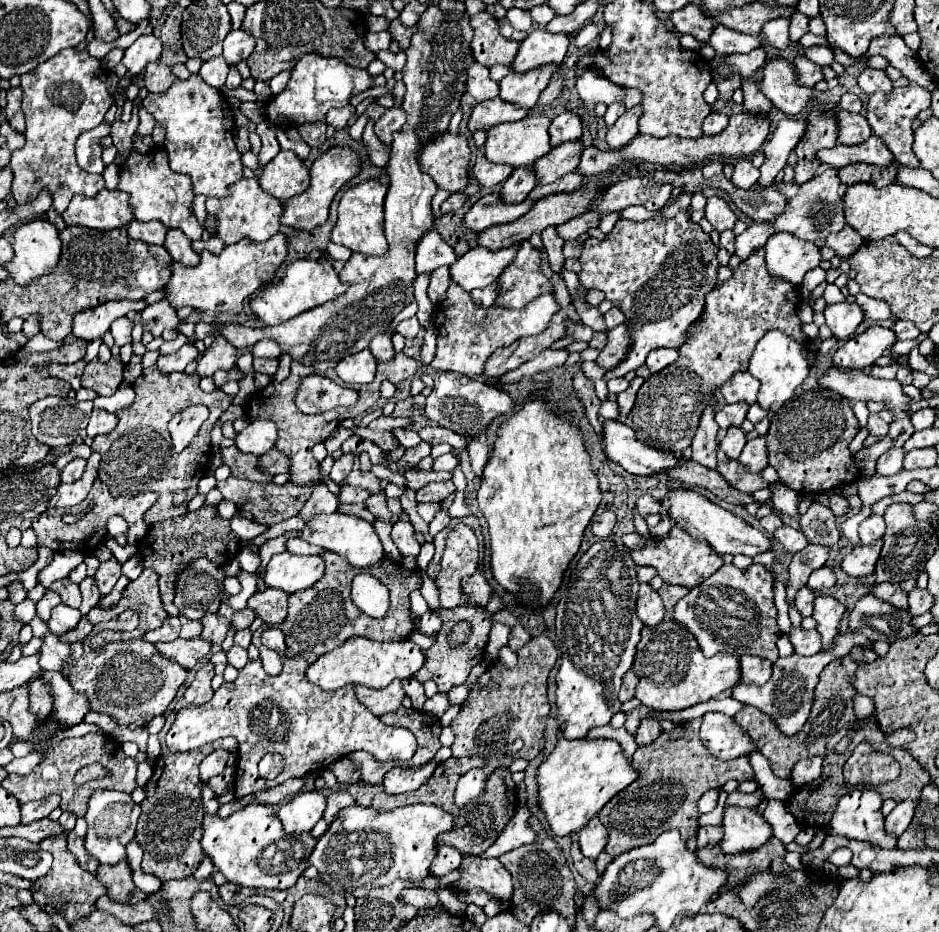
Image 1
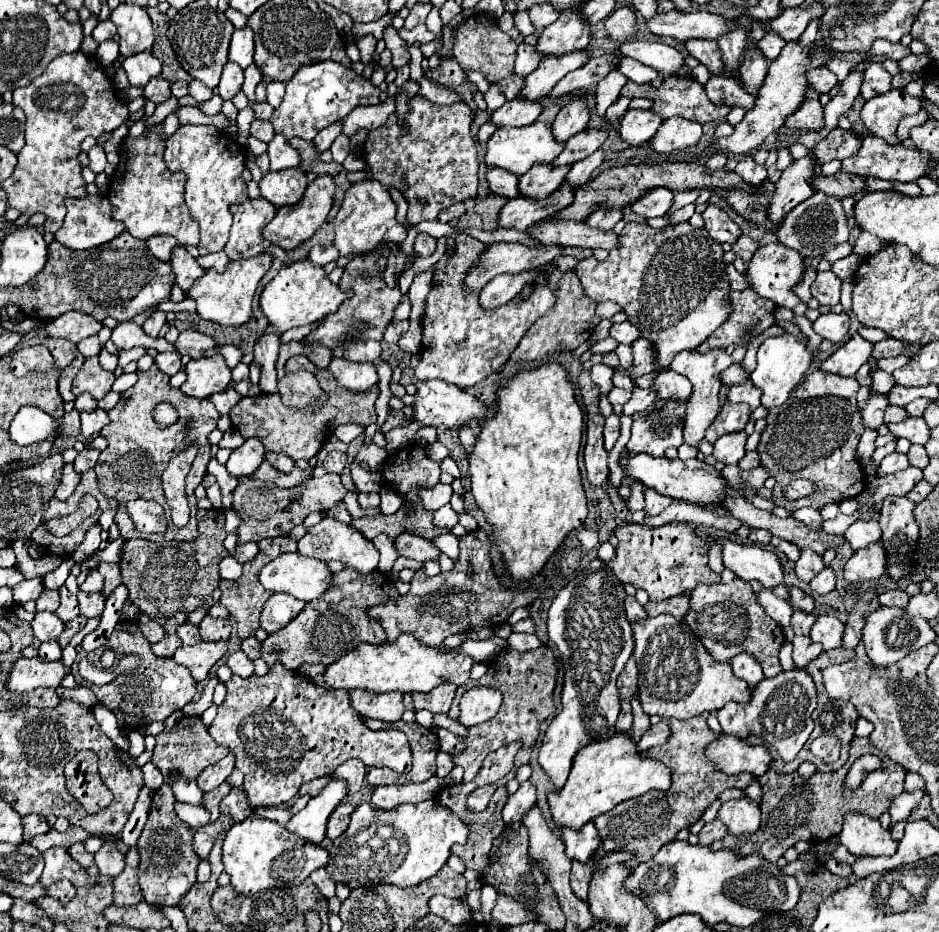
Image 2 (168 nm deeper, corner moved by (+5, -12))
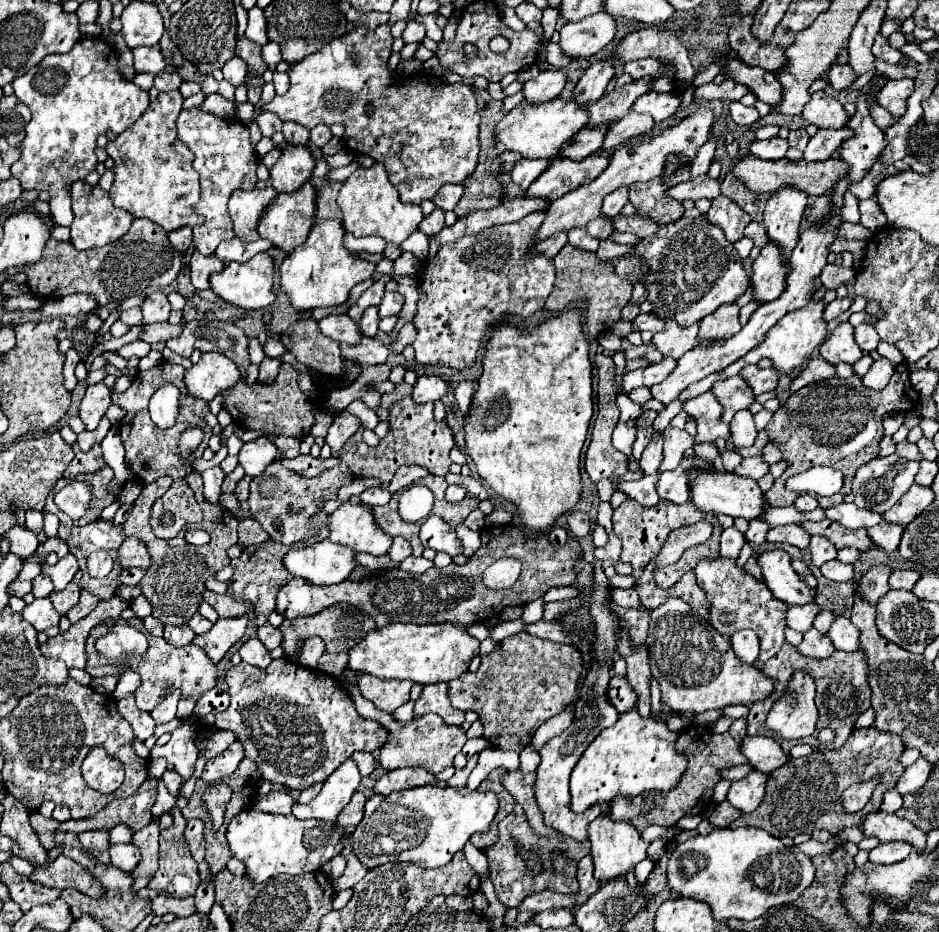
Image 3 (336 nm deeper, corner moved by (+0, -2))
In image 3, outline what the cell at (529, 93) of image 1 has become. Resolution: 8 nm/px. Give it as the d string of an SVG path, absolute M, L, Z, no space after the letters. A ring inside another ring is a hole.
M599 12L579 22L569 22L561 30L561 48L573 58L591 58L603 50L615 36L617 24L613 16Z

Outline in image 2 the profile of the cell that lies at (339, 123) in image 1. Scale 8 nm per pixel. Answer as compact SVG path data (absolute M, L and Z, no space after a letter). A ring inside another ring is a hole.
M334 122L330 126L326 126L326 130L320 130L318 136L314 138L314 144L318 146L320 152L328 150L332 146L332 142L336 140L336 136L342 132L342 122Z

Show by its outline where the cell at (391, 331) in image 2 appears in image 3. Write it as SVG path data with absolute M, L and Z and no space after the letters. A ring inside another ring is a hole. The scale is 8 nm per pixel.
M385 292L381 304L379 304L379 316L391 316L399 314L403 308L403 296L399 292Z

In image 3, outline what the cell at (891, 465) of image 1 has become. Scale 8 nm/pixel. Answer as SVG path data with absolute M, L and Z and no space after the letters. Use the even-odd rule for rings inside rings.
M907 440L897 444L897 454L903 456L903 458L907 458L907 460L921 460L923 458L921 452L919 452L919 448L917 448L917 444L911 444Z

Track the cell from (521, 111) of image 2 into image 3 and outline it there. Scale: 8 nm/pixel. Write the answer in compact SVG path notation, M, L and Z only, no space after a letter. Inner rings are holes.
M561 70L541 72L533 80L525 82L525 86L523 86L525 100L527 102L535 102L535 104L553 100L553 98L557 98L561 94L565 82L567 82L567 74L561 72Z

